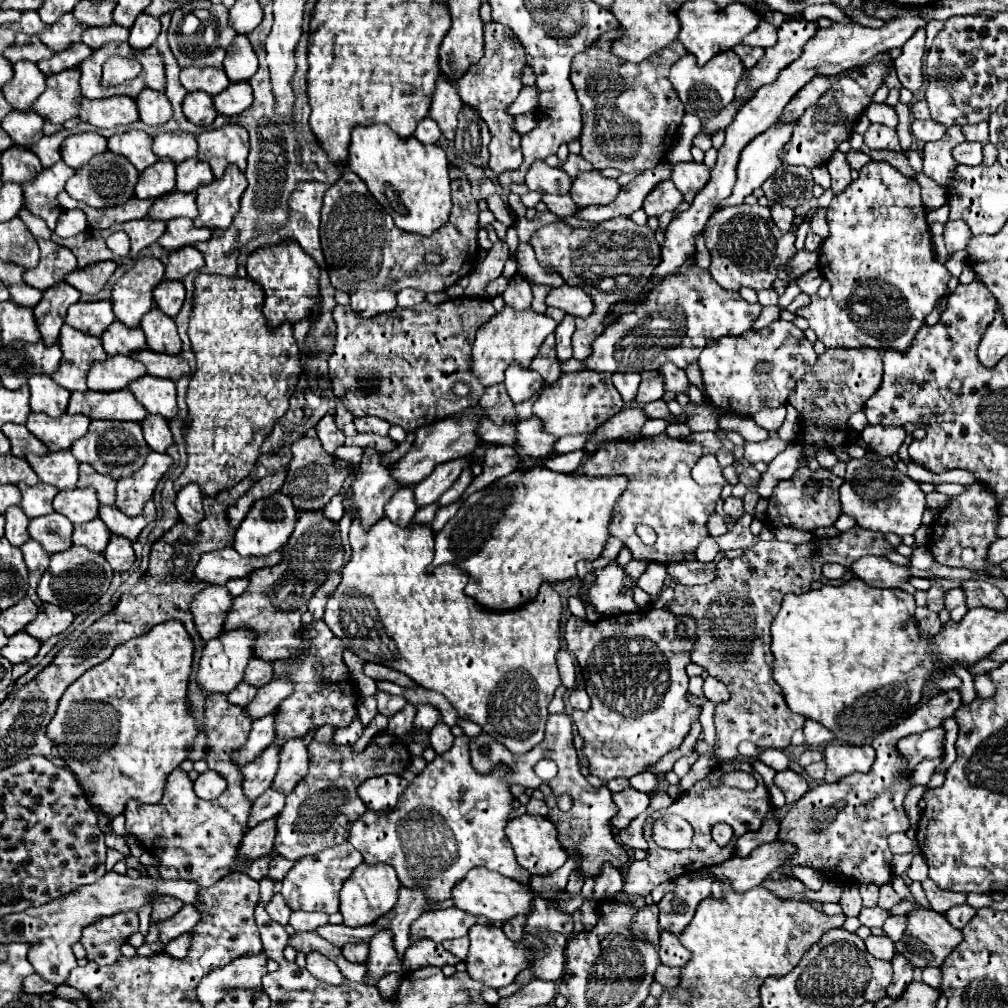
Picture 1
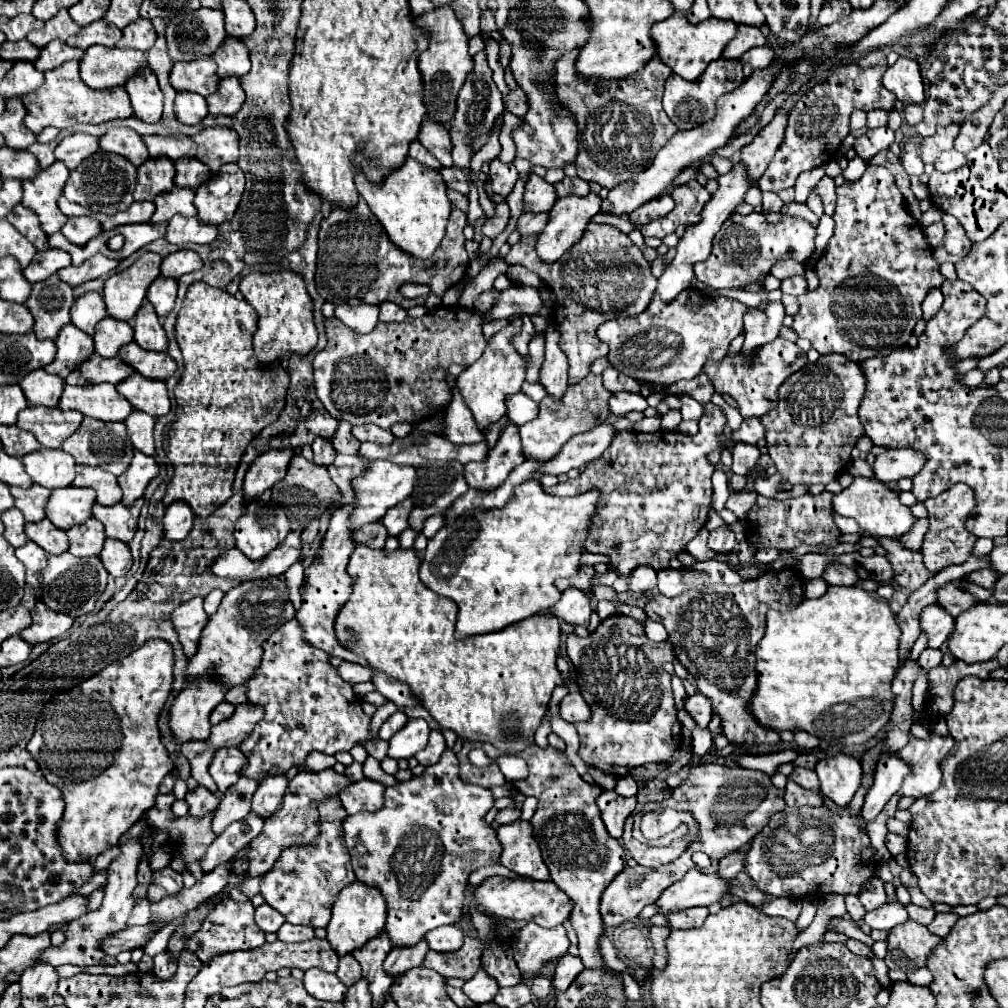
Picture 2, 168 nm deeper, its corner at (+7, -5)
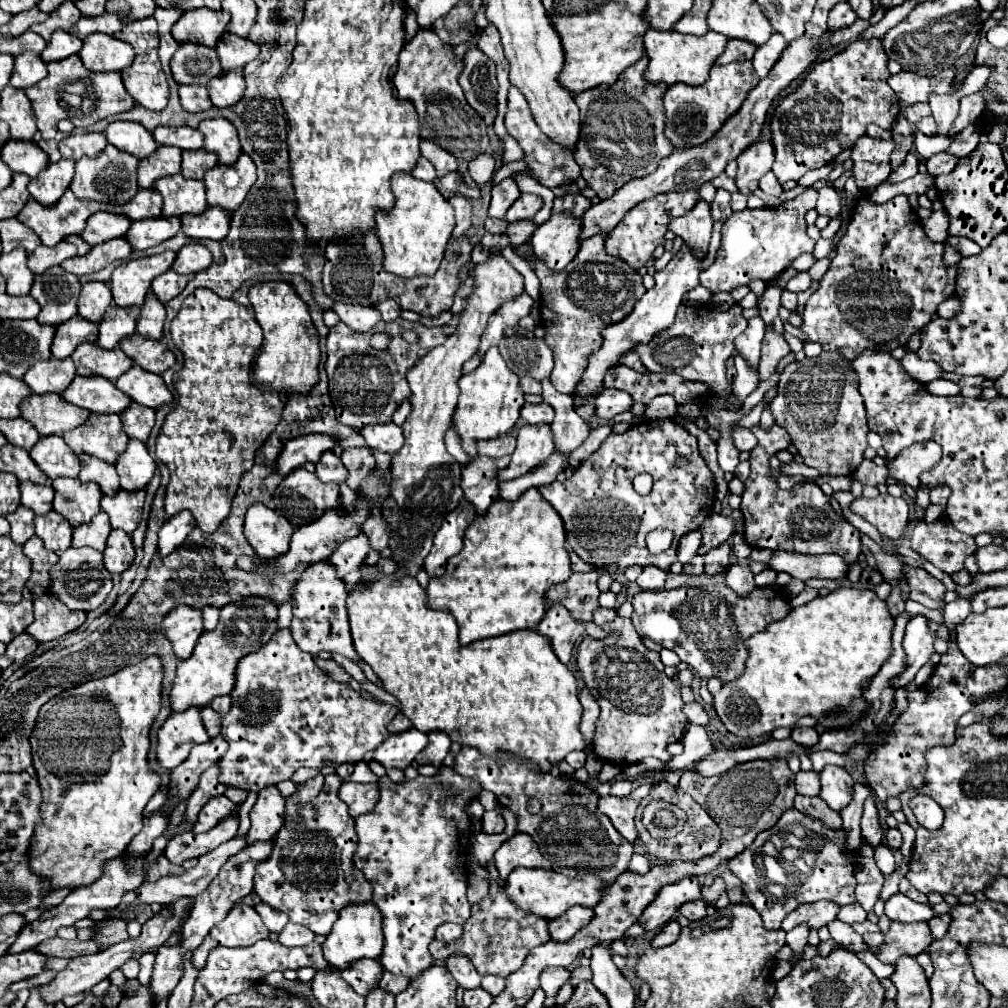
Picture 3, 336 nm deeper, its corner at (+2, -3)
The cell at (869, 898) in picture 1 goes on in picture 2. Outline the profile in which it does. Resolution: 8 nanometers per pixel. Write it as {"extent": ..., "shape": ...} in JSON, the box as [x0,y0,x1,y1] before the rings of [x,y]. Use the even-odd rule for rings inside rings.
{"extent":[845,895,865,921],"shape":[[[847,895],[847,897],[845,897],[845,905],[847,905],[847,913],[849,913],[849,917],[851,917],[853,921],[861,921],[861,919],[863,919],[865,909],[863,909],[863,905],[859,903],[857,895]]]}

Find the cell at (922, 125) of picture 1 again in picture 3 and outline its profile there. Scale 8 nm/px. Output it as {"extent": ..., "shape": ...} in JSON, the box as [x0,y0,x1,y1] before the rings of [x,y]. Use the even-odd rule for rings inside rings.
{"extent":[890,153,920,183],"shape":[[[908,153],[908,155],[906,155],[906,161],[904,161],[896,171],[892,171],[890,181],[892,181],[892,183],[898,183],[898,181],[906,181],[906,179],[914,177],[914,175],[918,173],[918,163],[920,163],[918,155],[916,155],[916,153]]]}

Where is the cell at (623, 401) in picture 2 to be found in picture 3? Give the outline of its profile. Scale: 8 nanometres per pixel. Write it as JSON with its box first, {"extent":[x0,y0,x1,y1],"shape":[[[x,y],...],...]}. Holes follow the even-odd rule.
{"extent":[596,389,634,421],"shape":[[[604,389],[596,399],[596,415],[604,421],[610,421],[614,415],[628,411],[632,407],[634,399],[626,395],[626,391],[618,389]]]}

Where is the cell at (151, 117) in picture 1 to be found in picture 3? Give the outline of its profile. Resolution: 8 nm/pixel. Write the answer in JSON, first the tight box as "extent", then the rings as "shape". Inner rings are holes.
{"extent":[122,51,168,111],"shape":[[[158,51],[136,55],[130,69],[122,71],[122,81],[134,101],[142,107],[162,111],[168,105],[168,81],[160,67]]]}

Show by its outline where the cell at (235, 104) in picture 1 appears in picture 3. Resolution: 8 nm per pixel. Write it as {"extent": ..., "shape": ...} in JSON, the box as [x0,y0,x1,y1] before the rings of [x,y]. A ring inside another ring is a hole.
{"extent":[208,69,244,107],"shape":[[[242,69],[238,71],[224,71],[218,79],[212,79],[208,85],[208,93],[214,107],[232,107],[244,95],[244,75]]]}

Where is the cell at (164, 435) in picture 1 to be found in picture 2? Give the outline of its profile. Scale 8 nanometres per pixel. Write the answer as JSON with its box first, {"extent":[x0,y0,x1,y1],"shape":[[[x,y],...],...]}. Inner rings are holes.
{"extent":[125,411,155,455],"shape":[[[133,411],[125,419],[125,425],[127,425],[127,433],[129,433],[129,439],[131,439],[133,447],[139,449],[145,455],[153,455],[155,453],[155,447],[153,447],[153,425],[155,425],[155,419],[149,417],[147,413]]]}

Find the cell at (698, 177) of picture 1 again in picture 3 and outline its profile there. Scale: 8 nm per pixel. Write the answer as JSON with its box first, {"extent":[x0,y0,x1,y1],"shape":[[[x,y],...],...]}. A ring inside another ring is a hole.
{"extent":[668,199,712,251],"shape":[[[700,199],[690,211],[686,211],[686,215],[682,217],[674,217],[668,225],[668,229],[672,229],[672,233],[680,235],[686,243],[694,243],[694,247],[698,247],[698,251],[708,251],[708,241],[712,235],[712,215],[710,215],[710,205]]]}

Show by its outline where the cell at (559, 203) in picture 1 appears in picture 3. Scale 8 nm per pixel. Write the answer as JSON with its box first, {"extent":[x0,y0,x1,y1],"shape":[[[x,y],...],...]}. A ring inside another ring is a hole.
{"extent":[506,221,536,247],"shape":[[[518,221],[518,223],[508,225],[506,235],[510,237],[510,245],[512,245],[512,247],[518,247],[518,245],[522,245],[524,241],[528,241],[528,239],[534,235],[534,231],[536,231],[534,221]]]}

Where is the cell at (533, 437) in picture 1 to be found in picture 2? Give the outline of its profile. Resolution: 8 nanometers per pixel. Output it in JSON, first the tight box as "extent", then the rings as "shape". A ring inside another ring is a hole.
{"extent":[463,423,523,489],"shape":[[[509,423],[497,445],[489,451],[489,457],[479,463],[467,463],[463,477],[473,489],[497,489],[505,481],[507,473],[523,461],[521,441],[517,437],[517,425]]]}

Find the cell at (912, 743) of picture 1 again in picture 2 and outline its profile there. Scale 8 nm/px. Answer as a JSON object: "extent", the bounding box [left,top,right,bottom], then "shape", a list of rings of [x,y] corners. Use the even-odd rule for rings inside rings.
{"extent":[861,755,909,823],"shape":[[[895,755],[883,757],[879,761],[873,787],[867,791],[865,803],[861,809],[861,817],[865,823],[871,823],[881,813],[881,809],[891,799],[891,795],[901,787],[907,773],[909,773],[909,765],[905,765]]]}

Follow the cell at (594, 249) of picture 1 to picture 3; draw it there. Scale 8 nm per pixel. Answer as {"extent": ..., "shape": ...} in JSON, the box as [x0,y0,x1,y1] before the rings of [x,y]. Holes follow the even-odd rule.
{"extent":[514,233,646,395],"shape":[[[598,233],[584,239],[578,255],[560,273],[550,271],[546,263],[542,263],[542,259],[534,255],[530,243],[514,247],[518,257],[534,261],[534,271],[542,285],[540,309],[544,313],[540,315],[546,327],[544,339],[554,353],[554,369],[550,379],[554,387],[566,395],[572,395],[578,389],[590,355],[602,347],[602,331],[610,323],[626,319],[626,315],[630,315],[630,311],[634,309],[634,303],[646,293],[642,275],[634,271],[634,267],[630,267],[624,259],[608,255],[604,245],[606,237],[606,233]]]}

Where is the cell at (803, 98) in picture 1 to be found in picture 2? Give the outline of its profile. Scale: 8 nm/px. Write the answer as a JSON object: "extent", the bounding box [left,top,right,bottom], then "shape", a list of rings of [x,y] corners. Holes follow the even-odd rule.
{"extent":[741,113,787,185],"shape":[[[777,113],[773,121],[767,127],[763,127],[759,135],[749,145],[745,145],[745,149],[741,149],[741,163],[745,165],[747,177],[753,185],[765,173],[769,161],[773,159],[773,153],[779,149],[777,145],[781,145],[785,119],[787,119],[787,113]]]}

